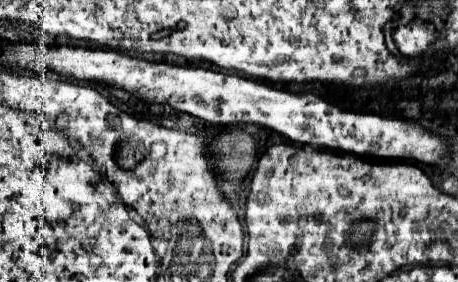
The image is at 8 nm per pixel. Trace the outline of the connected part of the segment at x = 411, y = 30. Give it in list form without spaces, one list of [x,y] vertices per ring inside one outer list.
[[[427,24],[399,26],[395,32],[395,40],[397,48],[405,56],[419,56],[435,42],[435,28],[427,28]]]

